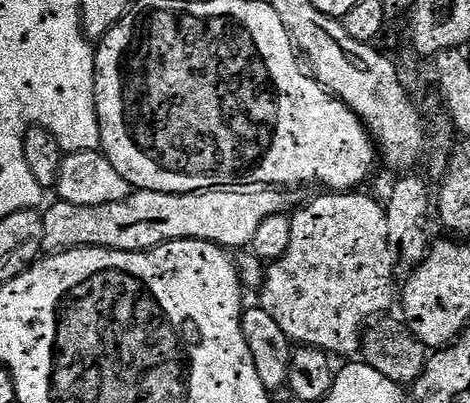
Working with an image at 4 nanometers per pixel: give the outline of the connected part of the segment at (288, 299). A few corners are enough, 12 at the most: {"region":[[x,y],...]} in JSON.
{"region":[[371,195],[291,217],[259,305],[290,342],[356,355],[395,302]]}

